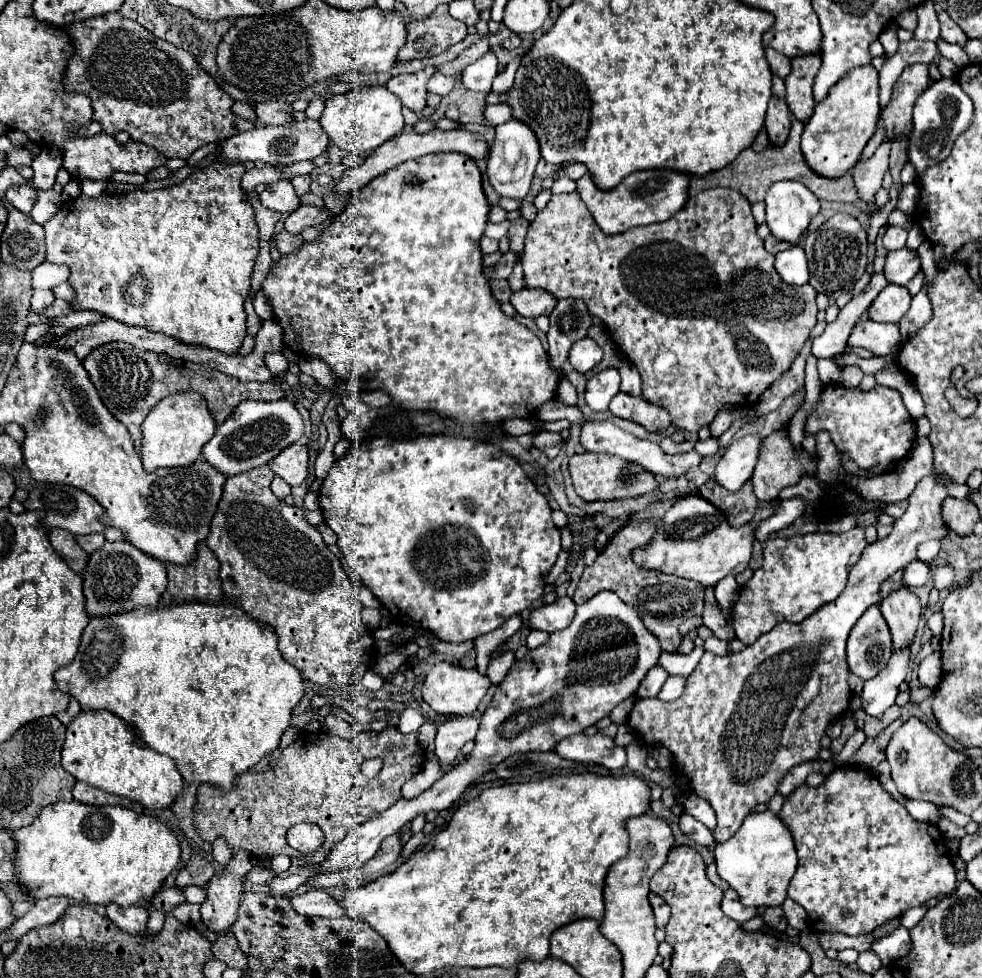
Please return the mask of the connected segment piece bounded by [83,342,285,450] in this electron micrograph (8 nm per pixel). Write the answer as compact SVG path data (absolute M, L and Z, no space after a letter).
M109 342L95 348L83 362L91 382L95 384L103 404L109 412L127 426L131 438L135 440L135 448L139 450L141 422L145 420L151 406L155 406L161 398L175 392L197 392L207 400L209 412L217 424L221 424L235 404L243 400L279 400L285 396L285 390L277 382L241 382L233 376L221 374L207 364L195 364L185 360L173 360L163 354L139 350L127 342Z

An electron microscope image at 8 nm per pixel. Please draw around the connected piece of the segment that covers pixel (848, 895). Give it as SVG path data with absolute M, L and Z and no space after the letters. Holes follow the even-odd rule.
M841 766L817 788L801 784L789 796L785 796L785 804L777 816L793 834L799 856L797 874L789 884L787 896L807 910L809 928L819 934L867 934L887 920L899 918L911 906L921 906L931 898L949 896L955 892L957 876L939 828L935 824L917 822L911 818L905 806L883 790L873 772L865 772L857 766ZM843 910L849 910L851 914L843 918Z

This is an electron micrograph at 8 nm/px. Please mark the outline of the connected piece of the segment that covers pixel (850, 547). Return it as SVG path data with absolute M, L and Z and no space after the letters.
M853 528L843 534L805 534L789 540L771 538L763 546L763 566L741 588L731 610L735 636L743 644L753 644L777 622L803 622L823 604L833 602L847 586L847 578L863 548L867 546L863 530Z

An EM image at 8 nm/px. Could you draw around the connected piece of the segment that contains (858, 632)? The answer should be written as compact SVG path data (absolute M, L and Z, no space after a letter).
M877 606L867 608L859 624L849 634L847 640L847 662L849 670L863 678L875 678L889 662L893 654L891 634L887 632L887 622Z

